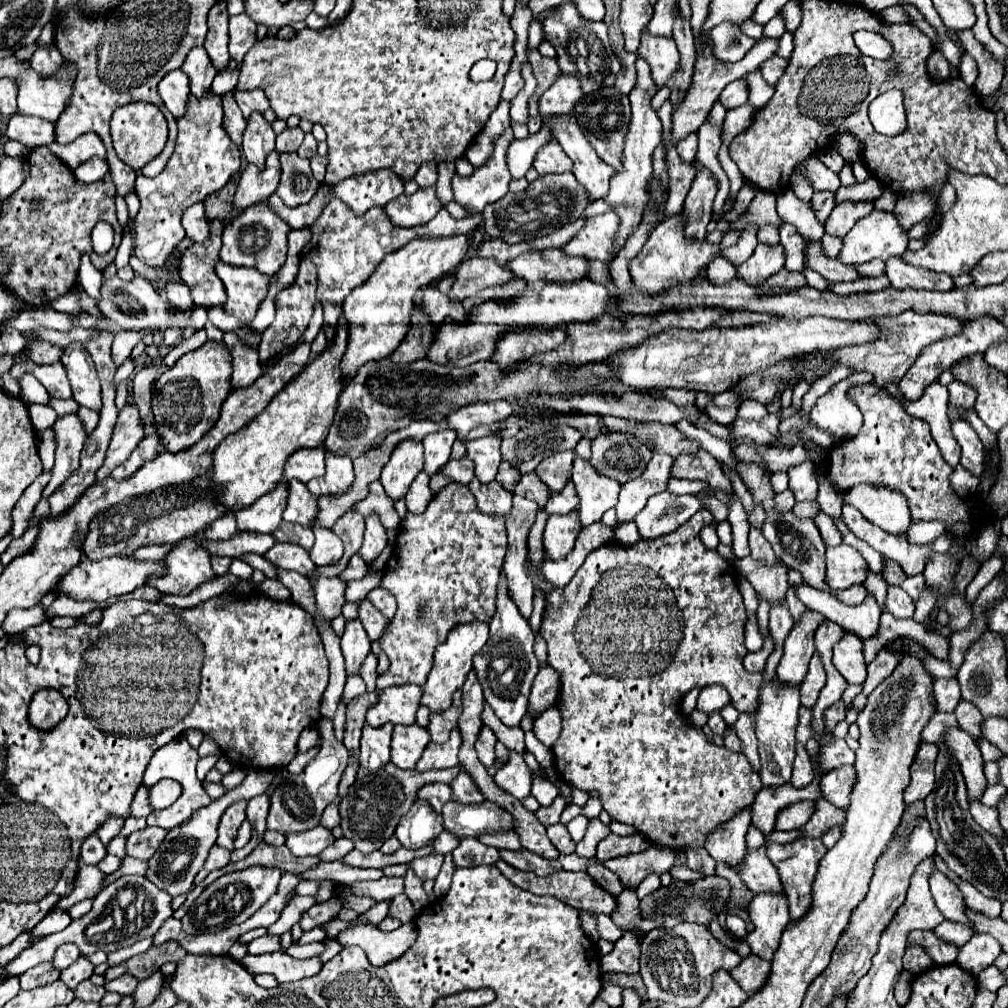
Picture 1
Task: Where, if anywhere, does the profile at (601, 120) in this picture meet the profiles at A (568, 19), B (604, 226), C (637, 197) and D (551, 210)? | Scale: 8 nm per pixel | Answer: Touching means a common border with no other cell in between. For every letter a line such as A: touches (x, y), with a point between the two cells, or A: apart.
A: touches (597, 88)
B: apart
C: touches (625, 134)
D: apart

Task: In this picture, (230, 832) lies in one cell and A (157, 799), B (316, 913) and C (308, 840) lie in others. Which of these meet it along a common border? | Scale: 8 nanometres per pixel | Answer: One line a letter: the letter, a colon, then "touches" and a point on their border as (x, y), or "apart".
A: apart
B: apart
C: apart

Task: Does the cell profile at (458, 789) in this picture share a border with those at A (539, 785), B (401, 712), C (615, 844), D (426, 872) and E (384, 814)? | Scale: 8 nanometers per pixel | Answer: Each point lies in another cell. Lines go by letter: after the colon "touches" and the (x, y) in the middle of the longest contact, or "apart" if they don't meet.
A: apart
B: apart
C: apart
D: apart
E: touches (455, 777)

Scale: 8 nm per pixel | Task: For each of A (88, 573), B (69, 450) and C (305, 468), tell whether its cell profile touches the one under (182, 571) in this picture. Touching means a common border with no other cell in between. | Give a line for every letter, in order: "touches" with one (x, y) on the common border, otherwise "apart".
A: touches (157, 575)
B: apart
C: apart

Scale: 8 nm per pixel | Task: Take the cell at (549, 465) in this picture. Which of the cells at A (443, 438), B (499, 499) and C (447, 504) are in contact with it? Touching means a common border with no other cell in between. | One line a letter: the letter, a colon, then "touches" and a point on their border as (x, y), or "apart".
A: apart
B: apart
C: apart

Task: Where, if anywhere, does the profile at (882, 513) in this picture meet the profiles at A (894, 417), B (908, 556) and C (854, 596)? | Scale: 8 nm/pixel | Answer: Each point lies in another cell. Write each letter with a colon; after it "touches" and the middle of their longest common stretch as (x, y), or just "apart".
A: touches (887, 487)
B: touches (871, 522)
C: apart

